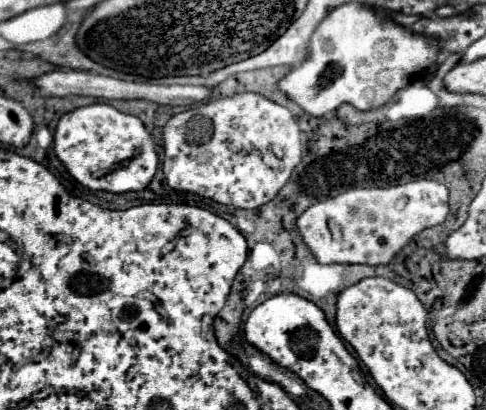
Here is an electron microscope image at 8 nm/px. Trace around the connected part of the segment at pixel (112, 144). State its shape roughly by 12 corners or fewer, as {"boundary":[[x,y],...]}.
{"boundary":[[106,103],[62,115],[54,151],[92,191],[142,191],[144,123]]}

